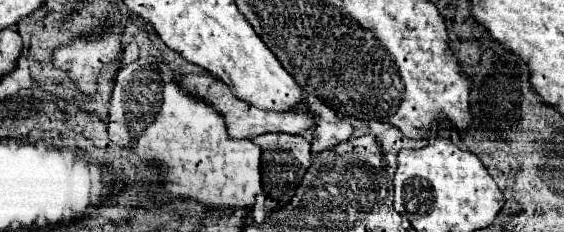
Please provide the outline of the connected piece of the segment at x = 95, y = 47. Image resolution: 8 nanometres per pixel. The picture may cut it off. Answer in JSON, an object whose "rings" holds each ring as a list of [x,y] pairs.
{"rings":[[[113,26],[103,36],[77,38],[71,44],[61,46],[61,50],[57,48],[53,54],[53,64],[65,70],[79,84],[81,92],[93,94],[103,64],[119,56],[121,30],[121,26]]]}

